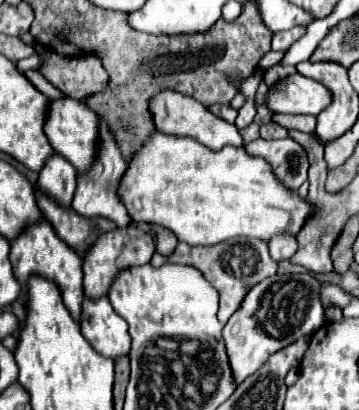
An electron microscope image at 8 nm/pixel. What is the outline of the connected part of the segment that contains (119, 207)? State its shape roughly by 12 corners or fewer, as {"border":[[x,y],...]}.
{"border":[[102,123],[102,157],[78,177],[72,209],[132,223],[118,187],[126,163]]}

